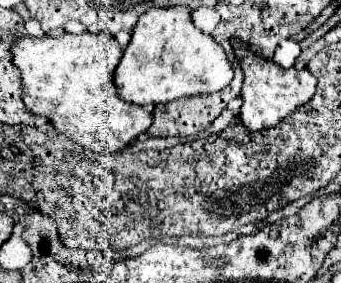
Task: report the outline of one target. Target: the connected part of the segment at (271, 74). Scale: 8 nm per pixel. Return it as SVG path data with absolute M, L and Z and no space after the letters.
M234 43L236 59L240 61L240 67L244 71L244 85L240 91L242 97L242 109L240 109L240 121L248 131L262 131L268 127L276 127L284 117L294 113L298 107L306 105L314 93L316 93L316 77L308 69L282 69L274 65L272 61L254 55L246 45Z

